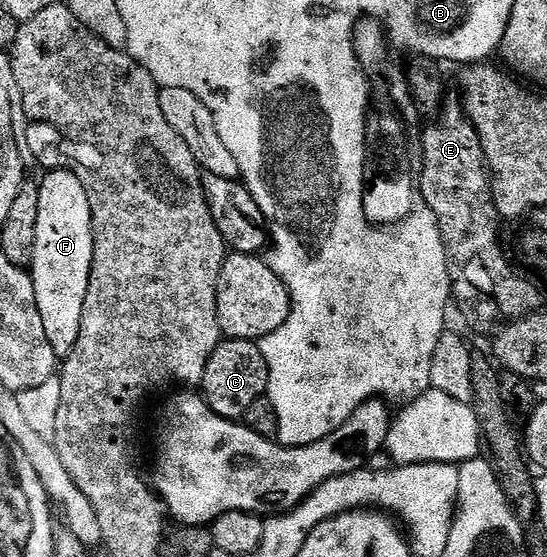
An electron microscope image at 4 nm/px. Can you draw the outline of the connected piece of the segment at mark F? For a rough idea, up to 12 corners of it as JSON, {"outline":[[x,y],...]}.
{"outline":[[74,173],[39,180],[30,274],[46,337],[82,329],[92,214]]}

